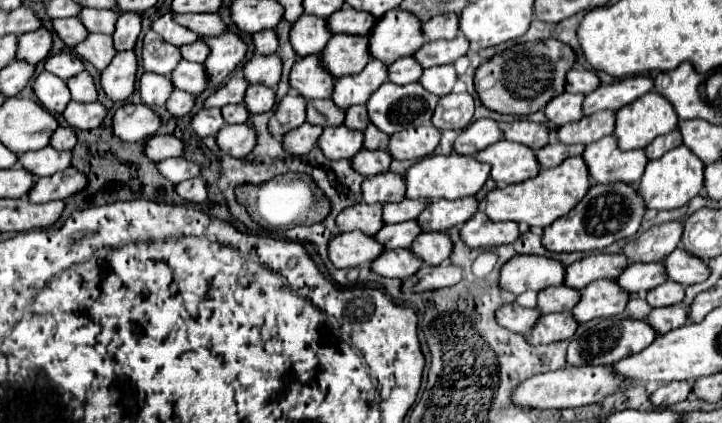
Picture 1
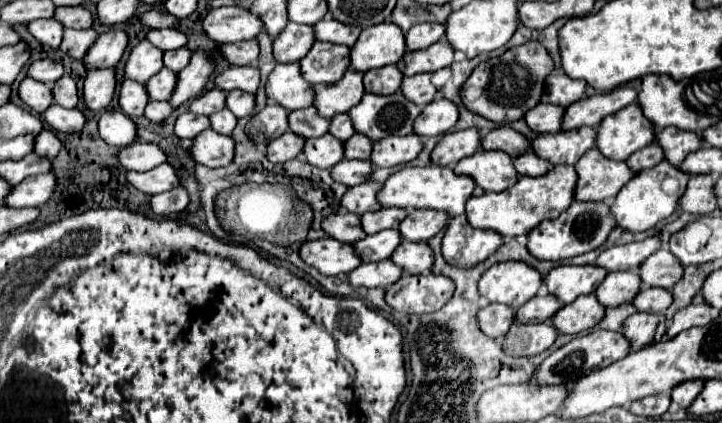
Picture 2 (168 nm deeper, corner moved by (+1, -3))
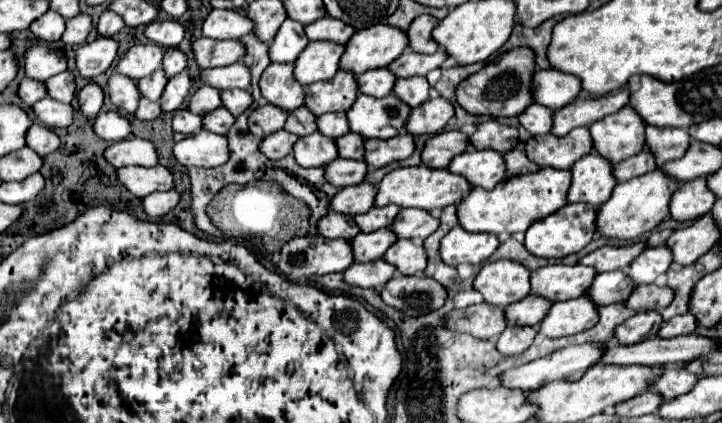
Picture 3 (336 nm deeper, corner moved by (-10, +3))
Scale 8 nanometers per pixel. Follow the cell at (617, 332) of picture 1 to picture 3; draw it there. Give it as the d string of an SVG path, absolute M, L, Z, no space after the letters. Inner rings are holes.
M586 342L580 346L568 346L562 350L556 350L544 358L538 358L526 366L520 368L512 368L506 370L500 376L500 384L508 386L508 388L520 388L520 390L538 390L540 386L546 386L552 380L576 380L584 374L584 370L588 370L590 366L594 366L600 360L600 350L604 350L604 346L608 346L608 342Z

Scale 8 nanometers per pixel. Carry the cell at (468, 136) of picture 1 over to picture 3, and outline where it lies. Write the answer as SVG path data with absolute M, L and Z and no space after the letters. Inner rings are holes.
M460 130L440 132L426 142L422 152L422 164L428 168L448 168L452 158L456 154L466 152L468 146L470 146L470 140Z

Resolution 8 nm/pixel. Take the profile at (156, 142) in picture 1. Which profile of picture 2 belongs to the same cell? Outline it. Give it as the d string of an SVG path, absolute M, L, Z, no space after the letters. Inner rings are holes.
M133 142L117 152L117 160L125 170L135 170L135 172L147 172L161 162L167 160L165 152L157 144L147 144L147 142Z

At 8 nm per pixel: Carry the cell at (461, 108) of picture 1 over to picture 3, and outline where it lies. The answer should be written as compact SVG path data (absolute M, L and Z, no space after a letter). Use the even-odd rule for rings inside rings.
M435 88L430 89L430 99L418 108L412 108L406 130L414 136L422 134L438 134L440 130L446 128L448 120L454 116L454 106L440 98L440 94Z

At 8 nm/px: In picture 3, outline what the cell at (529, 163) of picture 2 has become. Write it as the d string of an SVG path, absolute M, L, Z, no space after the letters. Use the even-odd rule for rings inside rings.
M512 150L508 154L504 154L504 160L506 160L506 170L508 170L508 176L518 176L518 174L530 174L530 172L536 172L540 166L536 162L532 162L524 150Z

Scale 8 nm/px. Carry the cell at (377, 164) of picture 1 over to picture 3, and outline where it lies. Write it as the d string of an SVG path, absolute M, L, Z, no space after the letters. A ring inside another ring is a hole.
M336 158L326 166L326 180L334 186L354 186L364 182L368 172L368 164L364 160L344 160Z

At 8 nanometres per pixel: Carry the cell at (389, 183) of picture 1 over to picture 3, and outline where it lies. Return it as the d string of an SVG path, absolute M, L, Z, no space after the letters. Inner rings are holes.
M370 182L346 186L336 194L336 198L332 198L330 210L356 216L360 212L368 212L374 206L374 198L376 198L376 186Z

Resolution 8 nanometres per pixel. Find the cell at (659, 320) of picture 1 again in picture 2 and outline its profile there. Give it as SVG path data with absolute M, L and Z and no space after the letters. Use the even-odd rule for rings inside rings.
M635 312L633 316L629 316L623 322L621 334L629 340L631 344L631 352L641 350L653 342L663 340L665 336L665 318L663 314L643 314L643 312Z

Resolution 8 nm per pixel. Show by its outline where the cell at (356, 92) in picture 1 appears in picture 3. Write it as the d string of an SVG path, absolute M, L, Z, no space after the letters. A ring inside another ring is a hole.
M340 70L332 80L320 80L306 88L306 106L316 114L348 110L358 96L356 74Z

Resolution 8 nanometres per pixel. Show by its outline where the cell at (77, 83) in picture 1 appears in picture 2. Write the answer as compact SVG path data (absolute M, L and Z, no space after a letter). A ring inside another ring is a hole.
M61 76L53 88L53 98L55 98L55 104L63 106L63 108L75 108L77 102L79 102L79 96L77 96L77 84L71 76Z

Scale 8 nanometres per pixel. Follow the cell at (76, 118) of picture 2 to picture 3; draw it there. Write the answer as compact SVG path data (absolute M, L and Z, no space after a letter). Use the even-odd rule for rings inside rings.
M44 98L32 106L36 118L48 128L66 128L74 122L74 110L70 104L56 102L54 98Z

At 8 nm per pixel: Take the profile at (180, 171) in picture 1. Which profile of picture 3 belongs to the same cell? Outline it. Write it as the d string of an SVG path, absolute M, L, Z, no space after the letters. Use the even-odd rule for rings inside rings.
M124 166L118 168L118 180L138 198L144 198L158 190L172 190L174 188L174 174L166 166Z

